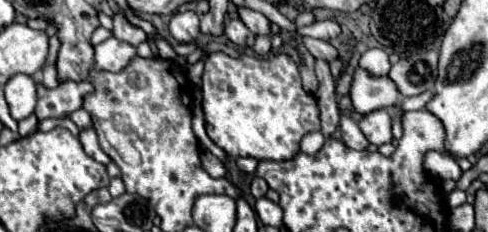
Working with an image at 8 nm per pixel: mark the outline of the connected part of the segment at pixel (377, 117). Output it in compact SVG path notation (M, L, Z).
M377 109L377 111L363 115L363 119L359 121L359 127L361 127L363 135L367 137L367 141L373 145L383 145L393 139L391 117L389 117L387 109Z

